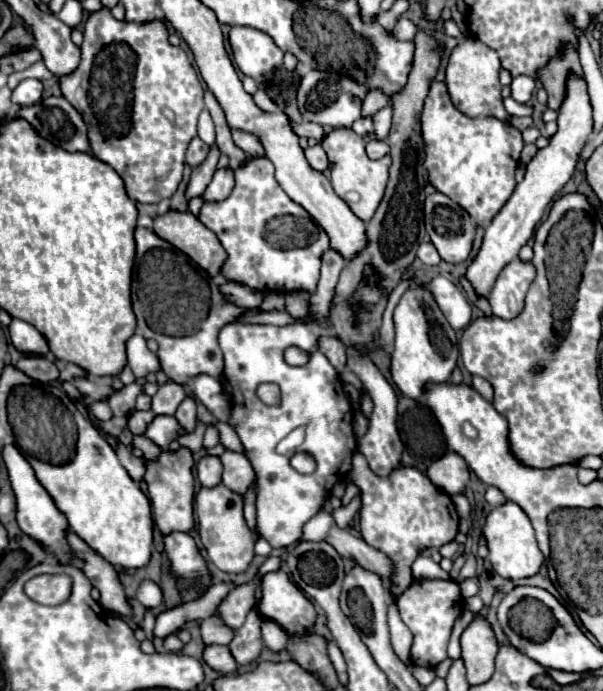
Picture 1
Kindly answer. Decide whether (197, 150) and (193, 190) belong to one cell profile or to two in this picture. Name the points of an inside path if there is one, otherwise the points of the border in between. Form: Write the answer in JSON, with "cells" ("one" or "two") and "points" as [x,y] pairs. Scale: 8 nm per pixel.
{"cells":"two","points":[[193,169],[196,166],[198,166],[198,164],[201,164],[208,157],[211,145]]}

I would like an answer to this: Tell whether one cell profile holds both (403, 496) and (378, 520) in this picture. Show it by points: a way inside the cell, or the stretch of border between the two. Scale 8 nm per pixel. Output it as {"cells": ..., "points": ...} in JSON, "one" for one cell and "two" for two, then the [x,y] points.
{"cells":"one","points":[[393,513]]}

